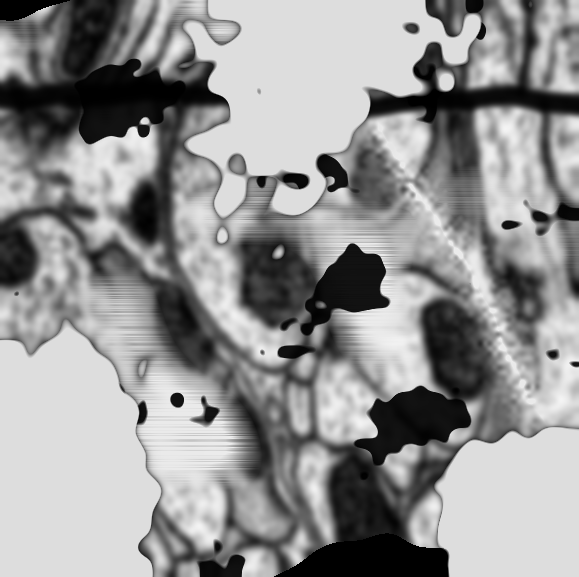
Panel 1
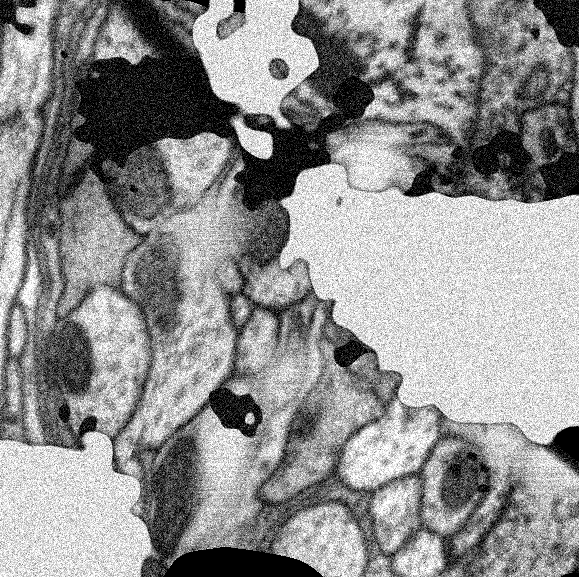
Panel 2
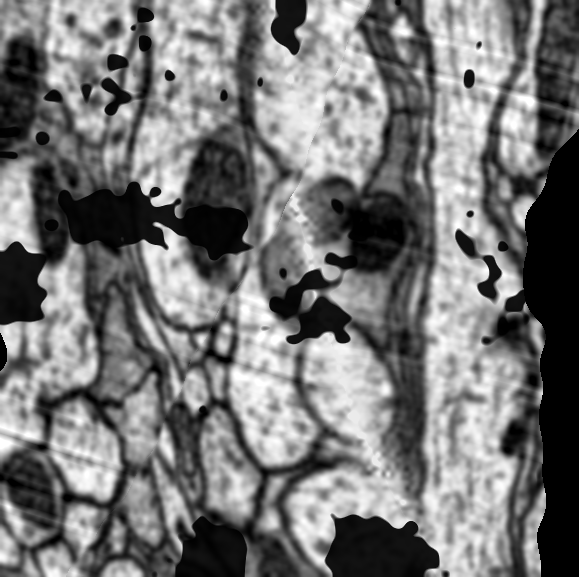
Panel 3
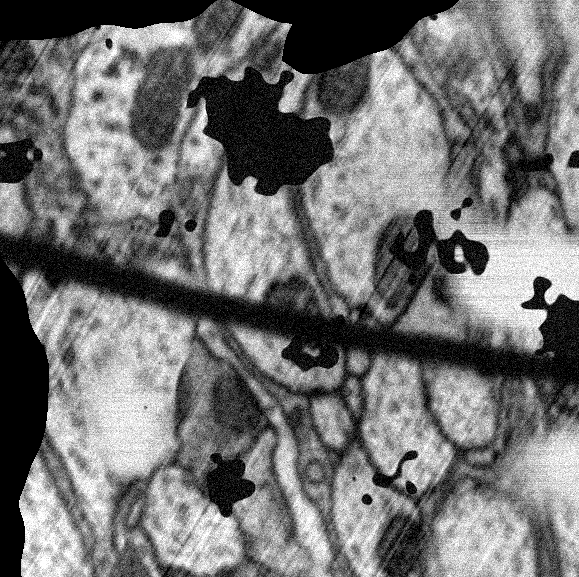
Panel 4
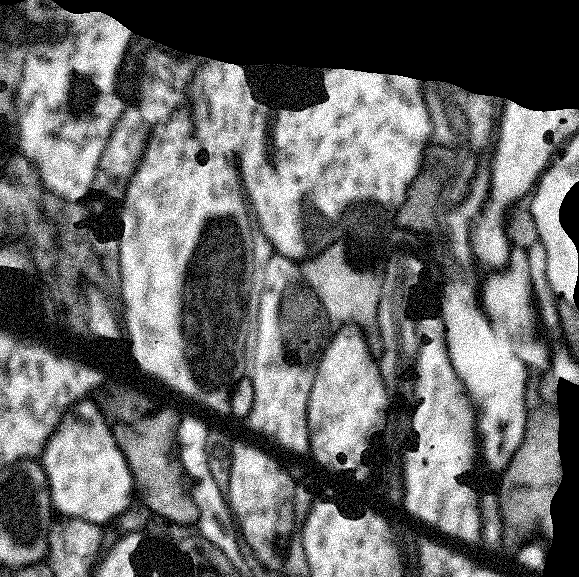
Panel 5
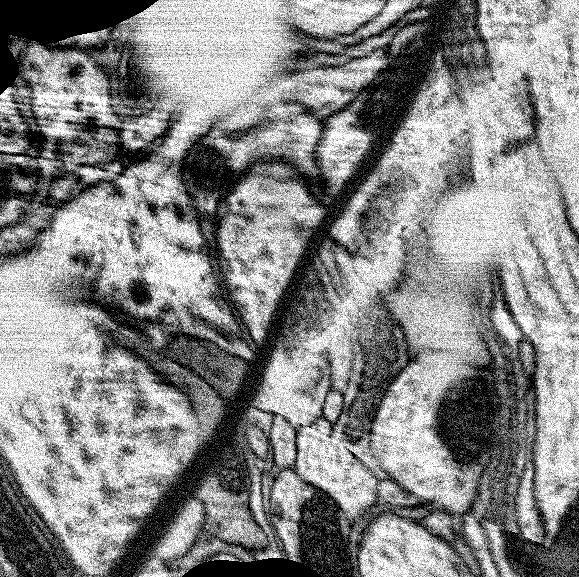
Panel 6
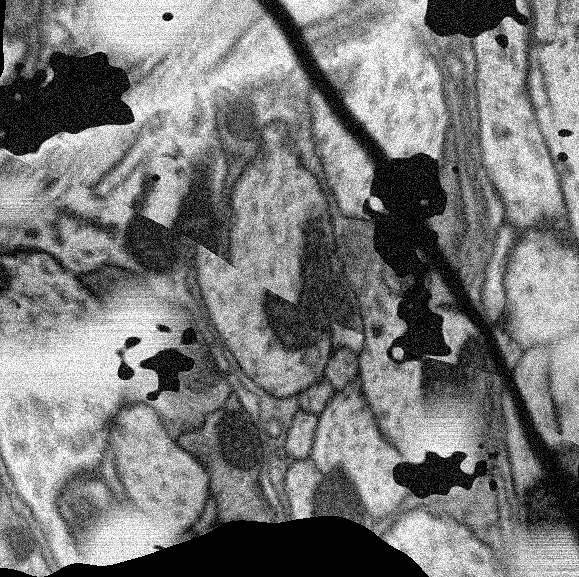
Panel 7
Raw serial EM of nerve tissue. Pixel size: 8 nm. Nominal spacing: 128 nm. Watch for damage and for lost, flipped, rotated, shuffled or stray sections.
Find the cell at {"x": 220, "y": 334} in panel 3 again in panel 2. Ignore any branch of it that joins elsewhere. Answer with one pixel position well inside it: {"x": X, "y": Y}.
{"x": 231, "y": 279}

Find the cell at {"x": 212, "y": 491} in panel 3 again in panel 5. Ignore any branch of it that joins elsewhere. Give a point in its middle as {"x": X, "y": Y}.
{"x": 262, "y": 497}

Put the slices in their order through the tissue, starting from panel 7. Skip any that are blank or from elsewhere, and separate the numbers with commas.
7, 1, 6, 2, 4, 5, 3

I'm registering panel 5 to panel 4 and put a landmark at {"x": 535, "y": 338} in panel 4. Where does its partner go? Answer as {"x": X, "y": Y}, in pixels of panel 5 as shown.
{"x": 455, "y": 338}

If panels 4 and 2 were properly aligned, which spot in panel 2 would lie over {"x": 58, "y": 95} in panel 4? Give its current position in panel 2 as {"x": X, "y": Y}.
{"x": 457, "y": 24}

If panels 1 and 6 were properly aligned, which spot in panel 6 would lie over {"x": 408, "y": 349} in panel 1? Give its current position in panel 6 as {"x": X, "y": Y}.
{"x": 416, "y": 443}

